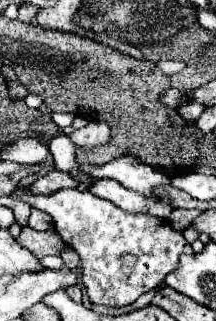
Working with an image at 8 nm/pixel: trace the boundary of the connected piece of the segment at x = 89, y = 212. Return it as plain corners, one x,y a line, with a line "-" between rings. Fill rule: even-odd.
61,189
49,197
25,197
25,201
53,217
55,231
61,235
63,243
73,247
79,255
83,285
89,299
99,305
131,305
143,293
159,287
159,283
179,267
179,257
183,253
193,255
183,233
173,231
167,219
131,215
87,189
-
71,213
75,213
75,219
71,219

